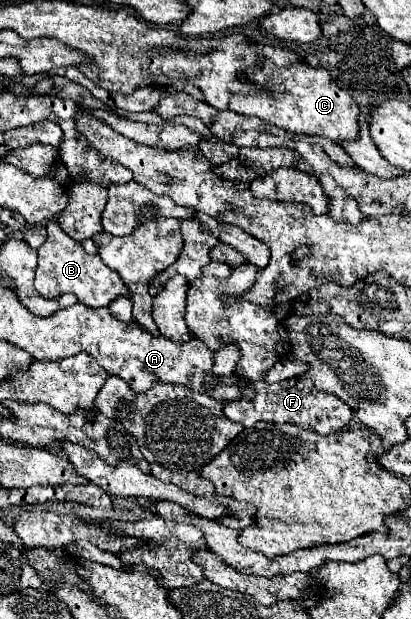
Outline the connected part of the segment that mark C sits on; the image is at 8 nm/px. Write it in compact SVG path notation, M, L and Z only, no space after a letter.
M263 63L261 67L247 71L243 79L251 79L261 85L265 81L269 95L231 95L229 107L237 113L259 117L289 133L321 135L337 145L359 139L359 107L351 95L329 77L327 69L313 69L303 63L291 67L275 67L271 63Z

